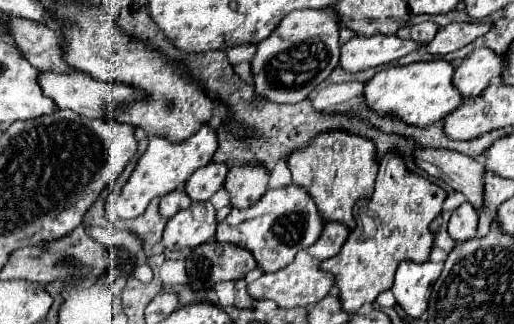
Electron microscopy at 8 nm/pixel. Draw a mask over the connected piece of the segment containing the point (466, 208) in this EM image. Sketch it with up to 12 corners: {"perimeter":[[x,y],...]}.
{"perimeter":[[471,203],[453,211],[449,235],[455,243],[473,239],[477,211]]}

